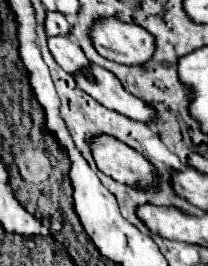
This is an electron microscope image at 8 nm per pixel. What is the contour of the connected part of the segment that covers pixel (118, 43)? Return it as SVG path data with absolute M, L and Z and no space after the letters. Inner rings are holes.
M102 18L94 24L92 42L98 54L118 64L146 64L156 48L154 36L136 24L120 22L118 18Z

